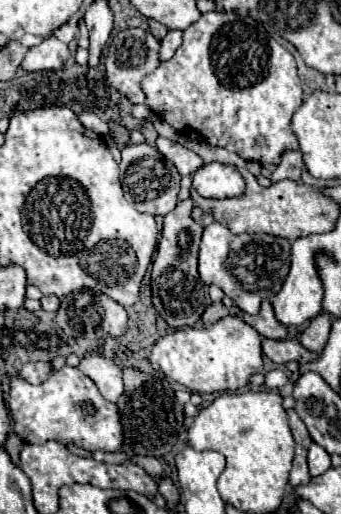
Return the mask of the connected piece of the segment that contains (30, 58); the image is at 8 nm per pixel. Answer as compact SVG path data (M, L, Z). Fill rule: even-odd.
M53 35L43 39L37 47L31 47L21 63L21 67L29 73L33 71L55 71L61 69L69 59L69 49L65 43L57 41Z

